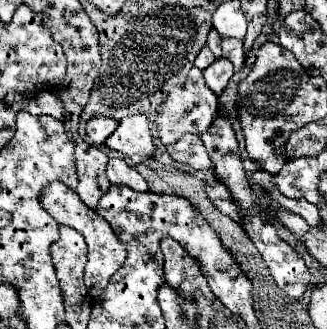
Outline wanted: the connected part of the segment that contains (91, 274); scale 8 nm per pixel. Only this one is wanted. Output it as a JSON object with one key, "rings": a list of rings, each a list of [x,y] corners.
{"rings":[[[50,182],[40,194],[40,204],[58,224],[70,226],[84,236],[84,240],[88,244],[88,262],[86,262],[86,270],[84,270],[84,284],[88,288],[88,296],[92,296],[92,302],[98,302],[102,298],[102,292],[104,292],[110,276],[124,264],[126,248],[120,248],[120,240],[114,234],[114,230],[110,228],[110,224],[100,214],[96,214],[92,208],[88,208],[80,200],[80,196],[74,190],[70,190],[66,184]]]}

